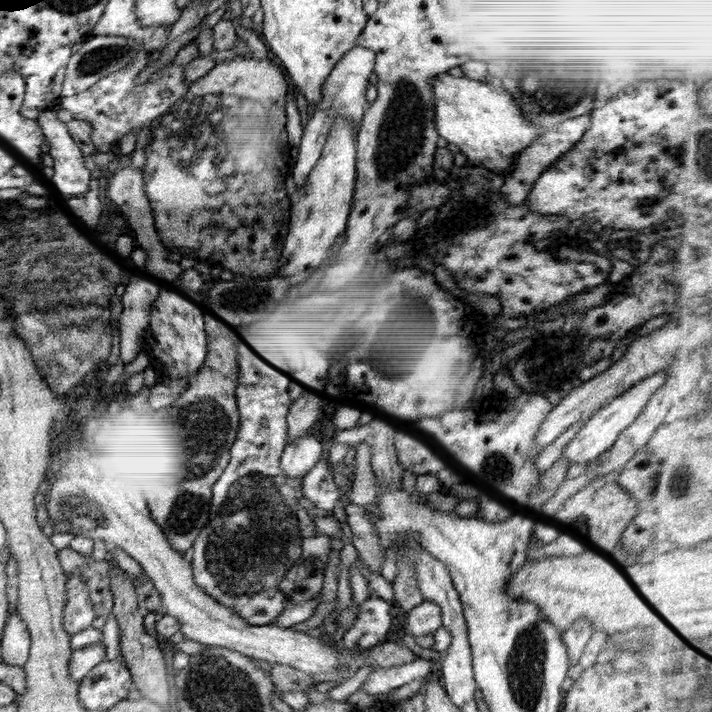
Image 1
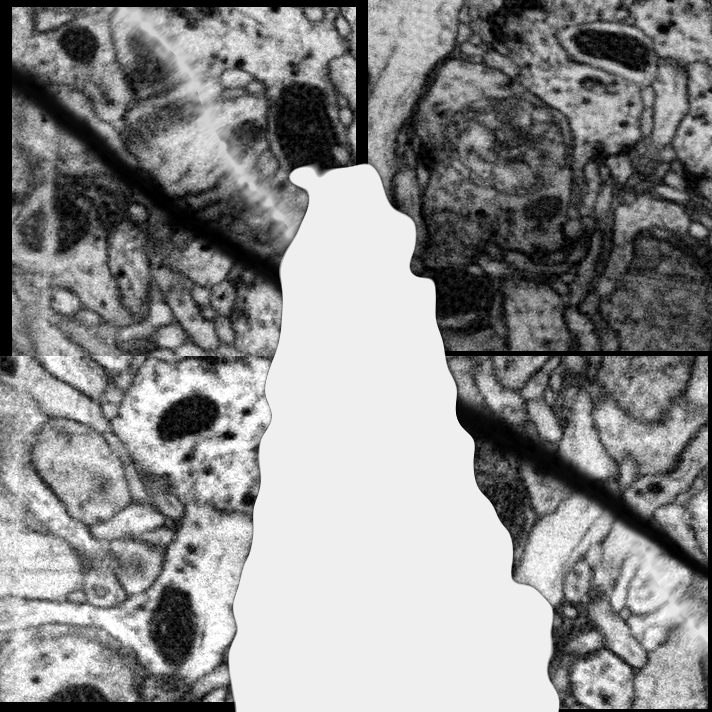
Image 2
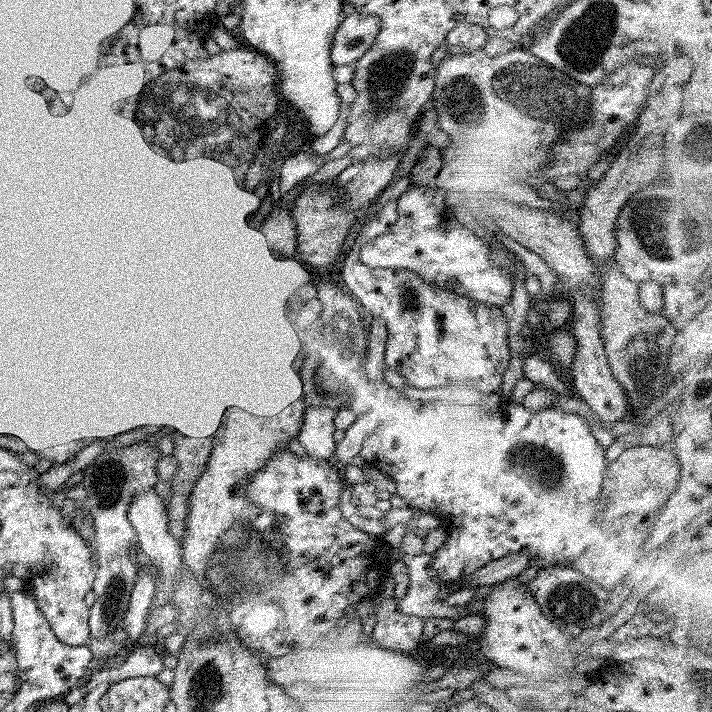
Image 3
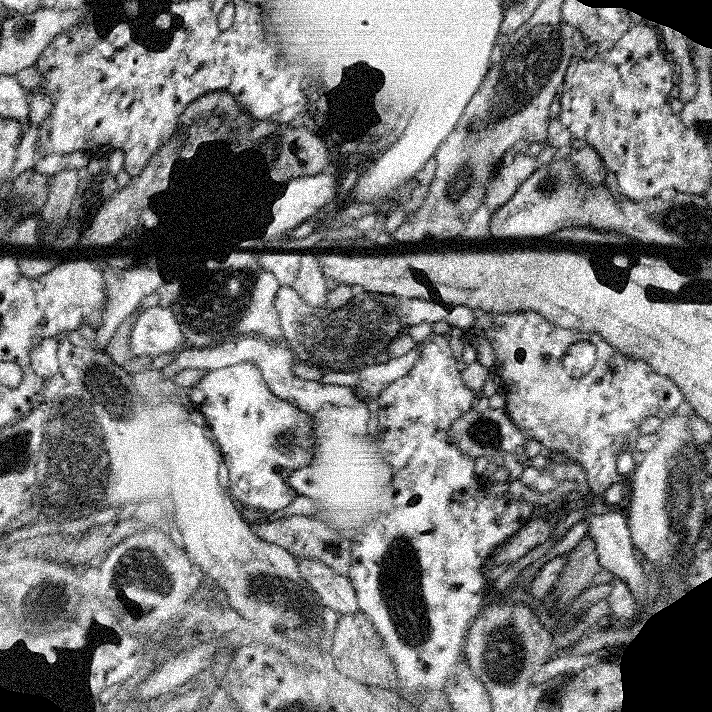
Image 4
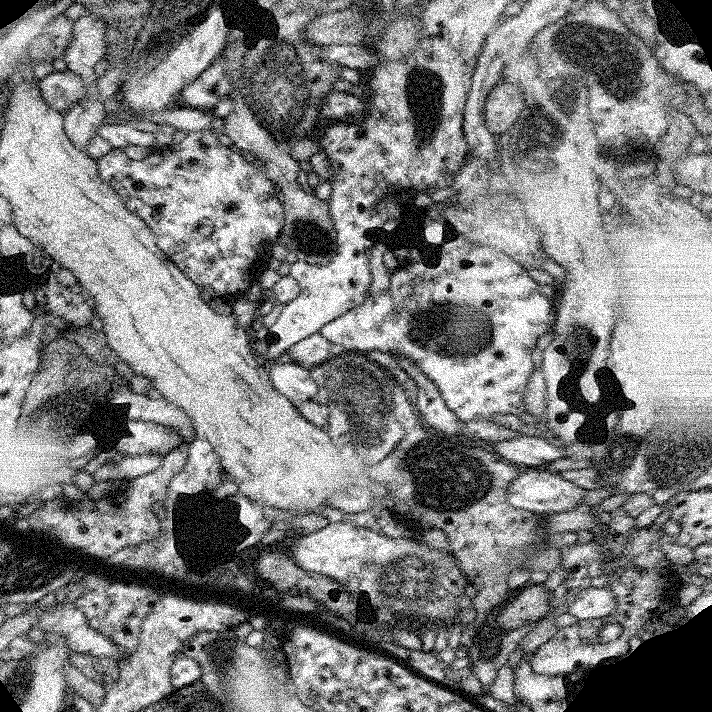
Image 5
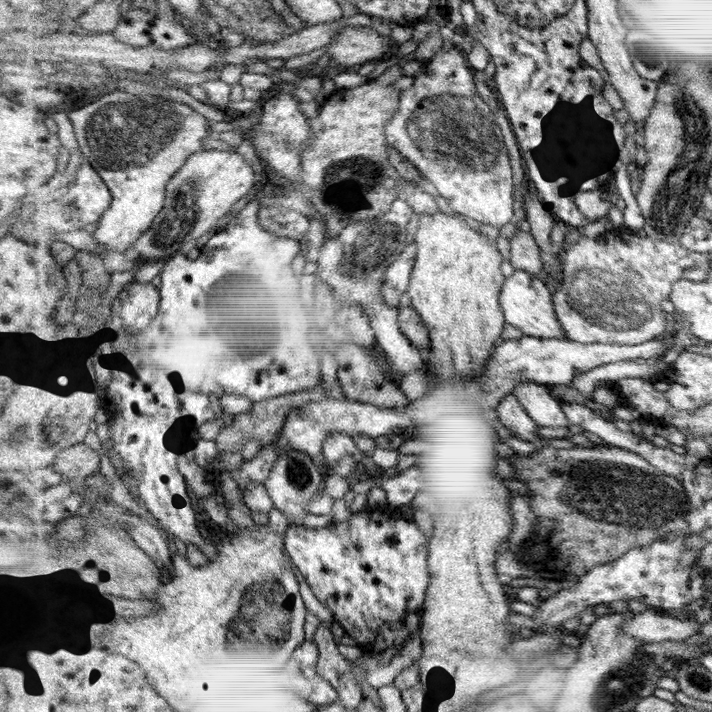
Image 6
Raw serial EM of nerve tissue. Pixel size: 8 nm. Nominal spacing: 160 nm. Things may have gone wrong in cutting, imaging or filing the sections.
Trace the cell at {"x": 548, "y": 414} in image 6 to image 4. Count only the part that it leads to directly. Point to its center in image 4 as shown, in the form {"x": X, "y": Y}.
{"x": 551, "y": 197}

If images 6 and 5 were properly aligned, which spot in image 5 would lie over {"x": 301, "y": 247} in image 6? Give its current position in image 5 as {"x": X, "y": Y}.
{"x": 435, "y": 408}

